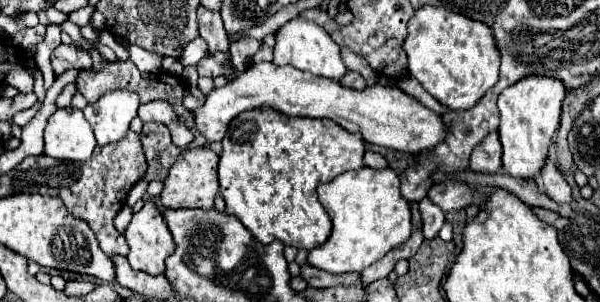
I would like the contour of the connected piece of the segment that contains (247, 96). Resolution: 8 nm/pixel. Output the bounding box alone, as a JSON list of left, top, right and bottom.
[194,62,446,152]

